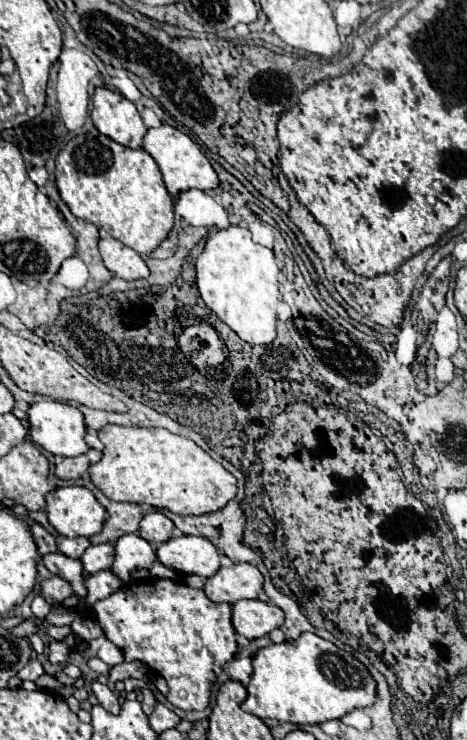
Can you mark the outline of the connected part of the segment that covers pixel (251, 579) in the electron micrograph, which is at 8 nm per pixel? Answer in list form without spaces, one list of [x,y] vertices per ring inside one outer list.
[[[250,563],[222,567],[214,577],[206,579],[204,593],[214,603],[236,603],[240,599],[258,599],[264,585],[262,573]]]

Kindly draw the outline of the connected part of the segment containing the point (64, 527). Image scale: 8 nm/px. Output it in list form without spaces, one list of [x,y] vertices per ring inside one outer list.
[[[58,487],[46,495],[50,525],[64,537],[92,537],[104,525],[104,507],[86,487]]]

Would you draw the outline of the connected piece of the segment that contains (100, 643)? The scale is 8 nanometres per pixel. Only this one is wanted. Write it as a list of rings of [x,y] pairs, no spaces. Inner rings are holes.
[[[98,637],[90,643],[90,647],[86,651],[82,651],[84,659],[90,659],[90,657],[98,657],[102,659],[104,663],[108,663],[110,667],[118,665],[124,661],[124,653],[120,647],[116,647],[112,641],[108,641],[106,637]]]

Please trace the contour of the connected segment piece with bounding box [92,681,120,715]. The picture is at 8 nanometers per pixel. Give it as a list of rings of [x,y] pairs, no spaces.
[[[92,681],[92,693],[96,695],[98,703],[100,703],[106,711],[110,711],[112,715],[116,715],[116,713],[120,711],[120,703],[118,703],[116,695],[110,691],[108,685],[104,685],[104,683],[100,683],[100,681]]]

